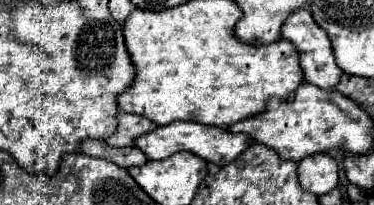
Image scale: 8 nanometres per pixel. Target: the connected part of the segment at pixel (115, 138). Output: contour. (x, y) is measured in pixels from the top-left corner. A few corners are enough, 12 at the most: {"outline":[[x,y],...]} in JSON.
{"outline":[[125,111],[117,113],[117,131],[105,139],[109,147],[133,145],[133,139],[157,125]]}

